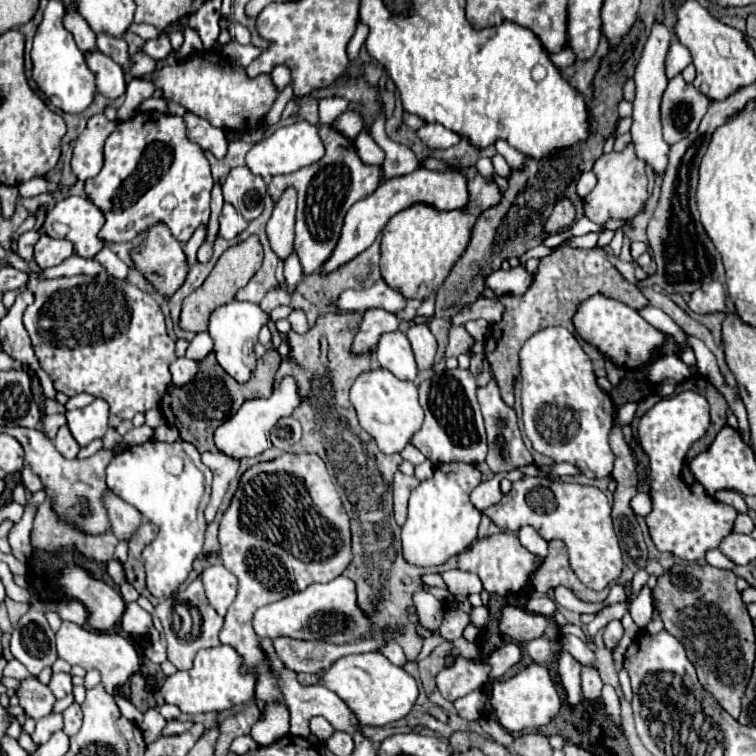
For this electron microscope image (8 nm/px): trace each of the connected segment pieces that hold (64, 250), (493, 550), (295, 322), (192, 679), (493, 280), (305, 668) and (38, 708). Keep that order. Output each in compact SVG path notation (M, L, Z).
M42 234L34 246L34 260L40 268L56 266L72 254L74 254L74 246L70 240L56 240L46 234Z
M500 532L494 536L478 538L472 546L468 546L456 558L458 558L458 570L478 574L484 584L484 590L494 592L500 598L508 596L510 592L522 590L540 564L540 558L532 554L530 550L526 550L514 532Z
M294 308L294 310L290 312L288 322L290 322L292 330L294 330L294 332L298 332L298 334L304 334L304 332L308 330L308 320L306 320L306 314L304 314L304 310L300 310L300 308Z
M216 646L214 650L200 650L190 670L176 672L166 678L164 686L160 688L160 694L168 704L174 704L182 712L188 712L188 714L226 710L254 696L256 678L254 674L242 672L240 666L242 666L242 658L230 646Z
M522 266L512 268L510 272L496 270L486 276L486 288L490 288L494 294L524 294L532 282L532 274L528 274Z
M276 638L274 648L278 658L286 668L294 672L310 672L316 674L322 668L328 668L334 660L356 654L356 652L372 652L384 646L384 640L360 640L356 644L330 644L330 642L306 642L294 638Z
M34 676L20 680L20 688L16 690L16 696L18 696L24 712L28 716L32 716L34 720L48 716L52 712L54 702L56 702L56 698L48 690L48 686L42 686Z

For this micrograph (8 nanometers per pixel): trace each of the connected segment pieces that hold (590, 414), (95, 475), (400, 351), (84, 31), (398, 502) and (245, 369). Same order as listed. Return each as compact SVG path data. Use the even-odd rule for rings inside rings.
M546 328L534 334L520 350L520 378L522 378L522 420L526 436L536 452L552 458L554 462L568 462L588 478L605 478L611 475L615 456L610 450L609 433L613 426L616 408L598 384L592 370L592 360L582 350L580 342L566 328Z
M6 426L6 434L14 436L22 444L28 466L32 466L32 472L40 476L42 486L52 502L52 510L62 522L90 536L100 536L112 530L108 510L104 506L104 494L106 494L104 470L112 458L110 450L100 450L86 460L78 460L78 458L66 460L62 454L58 454L54 444L48 438L44 438L42 432L36 428L30 430L30 428L20 428L20 426Z
M400 330L382 334L376 346L376 360L382 368L392 372L396 378L414 380L418 374L410 342Z
M74 6L66 8L66 14L64 14L64 28L74 36L76 40L76 46L86 52L86 50L94 50L96 48L96 34L92 32L92 28L88 26L88 22L78 14L78 10Z
M402 472L394 474L394 484L392 484L392 492L394 492L394 520L398 522L398 526L404 524L406 520L406 506L408 506L408 496L410 492L418 486L418 478L414 476L406 476Z
M232 300L224 306L218 306L212 316L210 316L210 326L208 332L214 340L214 354L218 364L240 384L244 384L254 368L256 368L256 354L254 354L254 344L258 342L258 332L260 328L268 322L268 314L254 302L238 302Z

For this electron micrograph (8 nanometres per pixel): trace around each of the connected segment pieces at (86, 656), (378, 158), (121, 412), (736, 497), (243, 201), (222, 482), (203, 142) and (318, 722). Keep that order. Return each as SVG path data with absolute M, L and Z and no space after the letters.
M64 620L60 630L56 632L56 644L58 644L58 656L62 660L66 660L68 664L78 664L78 666L82 666L86 670L96 668L102 674L102 684L106 686L106 690L110 694L114 694L116 704L123 716L137 725L143 721L143 713L117 692L118 686L124 684L134 672L138 672L141 664L137 649L132 646L132 642L128 638L122 638L120 634L104 634L104 632L88 630L84 626L78 626L74 622Z
M366 130L358 134L358 138L354 140L354 147L365 164L382 165L384 162L384 150L372 140L372 136Z
M106 272L94 278L84 274L54 280L32 278L28 290L34 294L34 302L24 312L24 326L30 334L40 368L50 376L58 392L70 398L80 392L94 394L106 400L110 404L110 412L122 420L132 420L134 414L148 412L158 406L162 394L166 394L172 384L168 366L174 362L176 354L174 340L166 332L164 314L152 294Z
M718 490L718 492L714 494L714 498L716 498L718 502L724 502L724 504L734 506L738 512L746 512L746 510L748 510L746 504L744 504L744 500L742 500L742 496L740 496L738 492L734 492L734 490Z
M246 166L232 168L226 182L222 184L222 190L224 190L224 202L232 204L248 222L262 214L266 184Z
M204 452L202 454L202 462L212 470L214 474L214 482L212 482L212 496L210 496L210 504L204 510L206 516L206 524L210 524L216 516L216 510L228 490L230 480L236 476L238 472L238 460L236 458L226 458L226 454L222 452Z
M186 112L182 118L186 124L186 136L192 142L196 142L202 150L210 150L216 158L222 158L226 154L228 140L220 128L210 126L210 122L206 122L204 118L192 112Z
M314 716L314 718L310 720L310 732L312 732L320 742L324 742L326 738L330 738L330 734L334 732L334 728L330 726L330 722L326 722L326 718Z

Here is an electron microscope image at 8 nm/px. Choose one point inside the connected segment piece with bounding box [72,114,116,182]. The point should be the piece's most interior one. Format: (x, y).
(87, 159)

